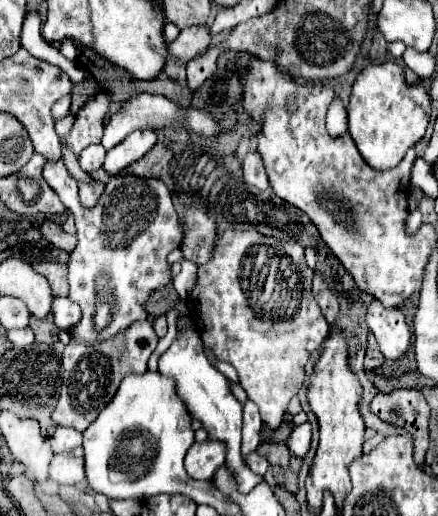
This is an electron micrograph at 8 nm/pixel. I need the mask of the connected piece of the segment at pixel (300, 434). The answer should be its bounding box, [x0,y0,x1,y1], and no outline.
[286,423,310,457]

